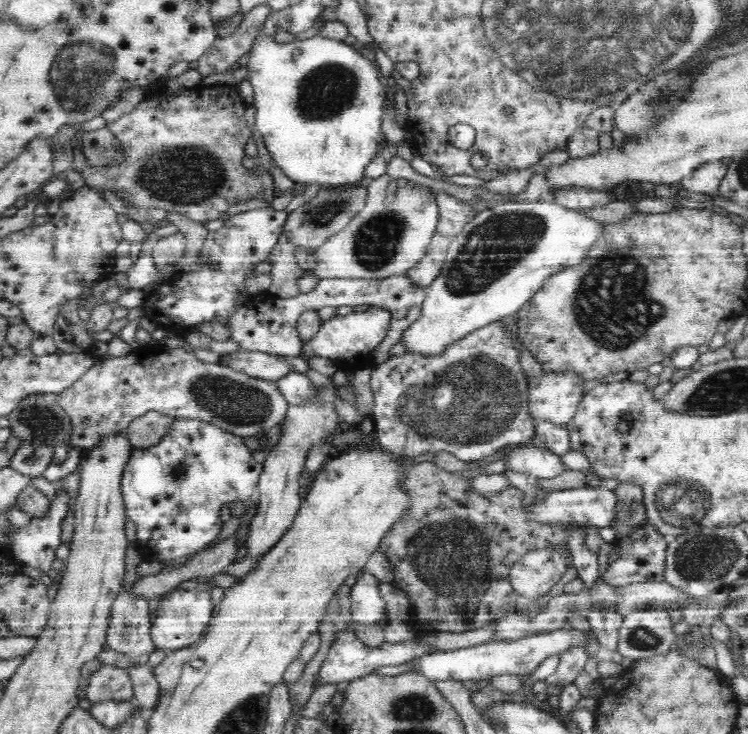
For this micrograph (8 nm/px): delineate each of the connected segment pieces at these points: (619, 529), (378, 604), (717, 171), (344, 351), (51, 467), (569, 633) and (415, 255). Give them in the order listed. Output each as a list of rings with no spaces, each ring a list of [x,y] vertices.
[[[622,484],[614,491],[616,502],[609,526],[614,530],[614,540],[610,543],[610,550],[606,554],[606,566],[604,570],[610,570],[612,564],[622,560],[626,556],[623,545],[638,526],[647,523],[647,514],[643,504],[643,493],[636,486]]]
[[[365,567],[356,571],[355,575],[350,595],[352,624],[378,624],[384,608],[379,593],[381,582]]]
[[[722,161],[704,165],[692,176],[682,181],[679,188],[684,188],[694,194],[714,194],[724,176],[728,174],[728,166]]]
[[[370,307],[366,312],[354,312],[344,316],[336,315],[321,323],[316,337],[304,346],[306,355],[312,351],[314,354],[334,361],[358,360],[362,355],[374,351],[374,348],[387,338],[391,328],[391,312],[379,307]]]
[[[58,446],[53,450],[53,457],[49,461],[49,465],[39,474],[42,480],[56,484],[62,482],[70,476],[74,476],[76,472],[81,471],[82,458],[77,448],[70,446]]]
[[[564,627],[548,632],[527,634],[517,639],[454,648],[448,652],[440,652],[440,654],[416,660],[416,662],[412,662],[412,665],[420,667],[422,674],[433,681],[456,680],[463,682],[470,679],[494,678],[494,676],[504,676],[504,674],[525,678],[534,674],[546,660],[560,658],[562,654],[566,654],[570,650],[588,652],[590,644],[596,644],[596,646],[600,644],[600,637],[598,637],[596,629],[590,627],[590,630],[584,632],[584,630]]]
[[[387,173],[366,184],[365,205],[360,214],[336,234],[326,245],[314,250],[317,267],[313,271],[317,280],[340,279],[348,281],[386,281],[393,277],[406,277],[428,252],[438,219],[435,194],[428,187],[414,185],[403,178],[393,179]]]

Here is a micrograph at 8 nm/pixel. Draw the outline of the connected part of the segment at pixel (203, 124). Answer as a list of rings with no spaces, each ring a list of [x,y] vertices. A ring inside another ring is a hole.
[[[200,84],[198,88],[191,88],[181,93],[173,93],[161,85],[151,94],[149,99],[141,101],[134,112],[128,114],[128,116],[124,116],[124,118],[118,120],[116,124],[110,124],[110,126],[107,127],[124,143],[128,158],[126,158],[126,162],[124,162],[120,168],[114,168],[114,170],[110,170],[110,172],[86,168],[81,173],[86,182],[86,186],[100,190],[100,192],[102,192],[102,190],[114,190],[125,204],[134,203],[134,205],[138,205],[138,207],[165,210],[167,213],[176,212],[187,216],[192,222],[202,225],[220,218],[225,215],[230,208],[234,208],[234,206],[238,206],[238,204],[244,204],[244,202],[272,202],[272,200],[276,200],[276,186],[274,186],[272,175],[264,171],[257,174],[252,165],[248,164],[248,156],[244,151],[246,150],[246,144],[250,142],[250,138],[255,136],[254,131],[250,129],[246,124],[246,119],[244,119],[247,107],[247,104],[243,101],[243,98],[240,96],[240,91],[236,86],[216,86],[216,88],[208,88],[208,86]],[[118,187],[124,189],[124,194],[117,192]]]

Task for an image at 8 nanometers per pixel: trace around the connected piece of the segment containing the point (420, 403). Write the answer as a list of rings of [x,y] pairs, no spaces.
[[[495,322],[448,348],[440,358],[403,354],[371,366],[372,419],[377,446],[395,458],[448,452],[460,460],[473,461],[483,459],[509,444],[530,443],[535,437],[534,422],[528,416],[525,375],[513,346],[502,333],[500,322]]]

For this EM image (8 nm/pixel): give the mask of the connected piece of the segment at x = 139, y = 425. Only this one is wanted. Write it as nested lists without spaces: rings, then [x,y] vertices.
[[[149,413],[134,419],[125,430],[129,445],[136,448],[154,446],[168,432],[172,417],[161,413]]]

